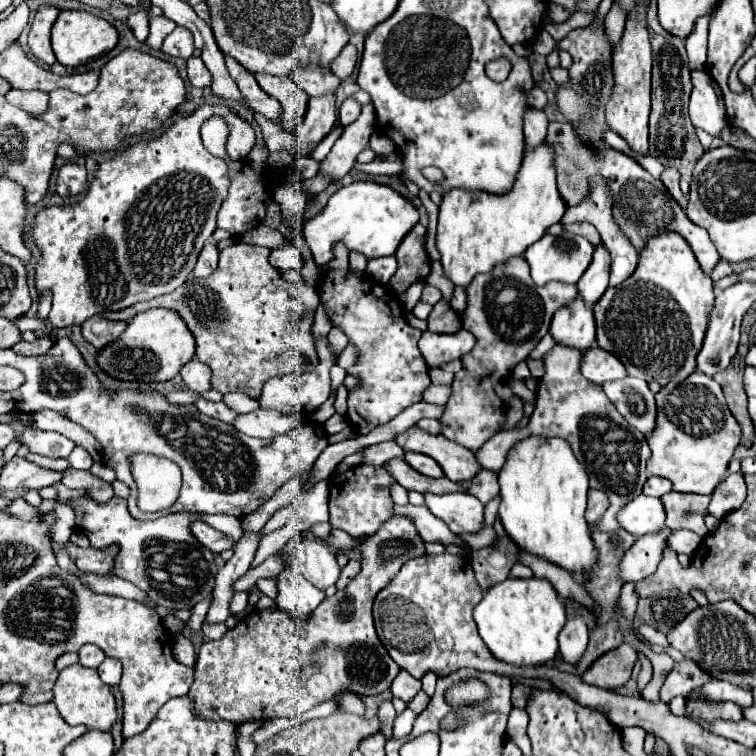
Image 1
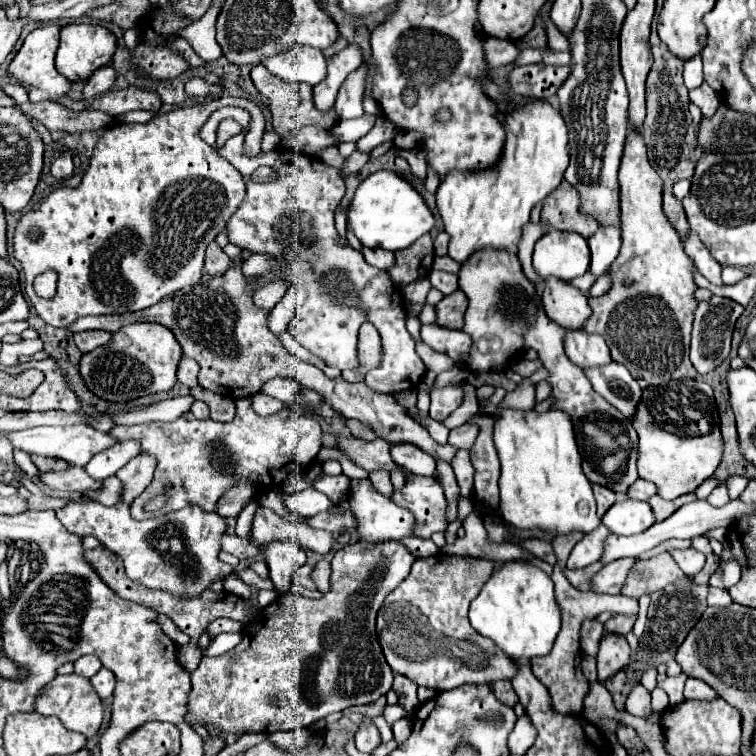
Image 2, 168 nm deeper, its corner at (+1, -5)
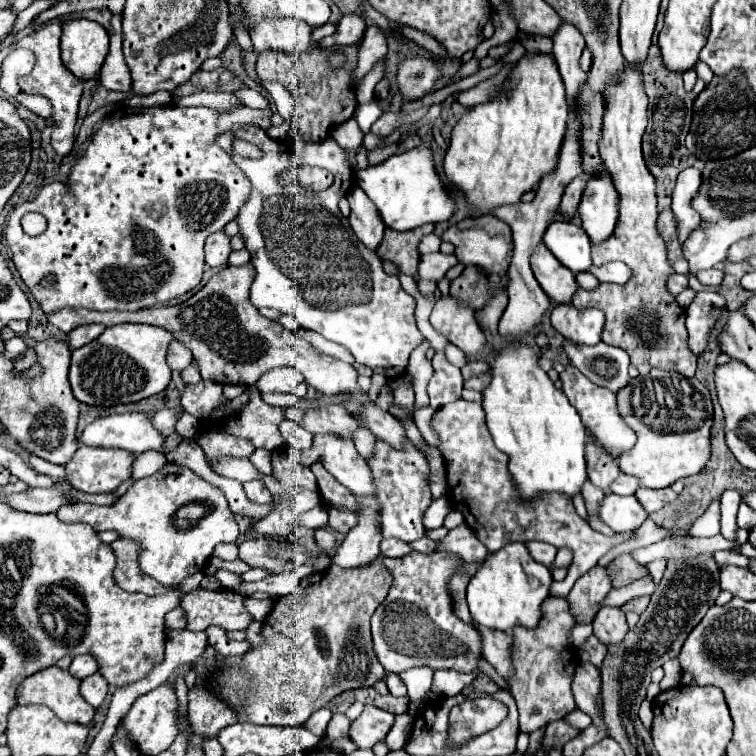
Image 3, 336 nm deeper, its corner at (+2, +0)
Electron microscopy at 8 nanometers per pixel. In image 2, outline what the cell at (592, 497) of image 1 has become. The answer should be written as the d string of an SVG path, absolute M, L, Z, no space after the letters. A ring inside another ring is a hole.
M593 484L593 494L595 494L595 500L597 500L597 516L601 518L615 504L615 492L605 488L605 486Z

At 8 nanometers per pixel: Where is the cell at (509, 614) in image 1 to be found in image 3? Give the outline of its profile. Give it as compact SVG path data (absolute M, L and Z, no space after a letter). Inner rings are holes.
M508 543L506 547L484 559L482 567L468 583L466 601L470 607L470 615L478 625L512 635L512 629L516 625L528 629L534 629L538 625L542 617L542 603L550 595L550 585L550 569L534 561L524 543Z

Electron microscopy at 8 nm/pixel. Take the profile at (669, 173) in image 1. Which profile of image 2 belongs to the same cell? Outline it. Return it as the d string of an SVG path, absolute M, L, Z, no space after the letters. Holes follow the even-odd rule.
M665 192L663 194L663 212L667 216L667 220L673 224L673 228L677 230L677 234L681 238L689 236L689 224L687 224L687 217L681 202L671 194L671 192Z

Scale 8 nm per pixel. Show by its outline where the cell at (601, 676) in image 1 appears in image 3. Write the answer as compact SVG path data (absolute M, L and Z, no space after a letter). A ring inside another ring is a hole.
M602 607L596 613L592 625L594 625L594 635L606 647L620 643L626 637L626 633L628 633L624 611L622 609L616 609L616 607Z

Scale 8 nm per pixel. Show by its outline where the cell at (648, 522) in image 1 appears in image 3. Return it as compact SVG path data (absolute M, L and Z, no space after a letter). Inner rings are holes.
M612 493L604 497L600 505L600 517L612 531L632 533L648 519L648 513L644 507L640 507L640 501L634 495L622 497Z

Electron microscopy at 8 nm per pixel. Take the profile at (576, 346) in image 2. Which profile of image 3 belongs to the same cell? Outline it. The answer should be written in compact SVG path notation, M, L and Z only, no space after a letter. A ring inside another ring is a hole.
M572 305L554 307L552 327L572 343L596 345L600 343L600 333L604 329L604 313L598 309L576 311Z

